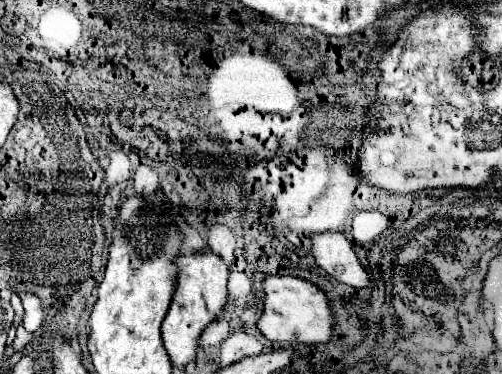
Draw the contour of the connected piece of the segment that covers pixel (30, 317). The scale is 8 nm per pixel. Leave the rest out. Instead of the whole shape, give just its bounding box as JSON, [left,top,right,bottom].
[18,292,44,333]

